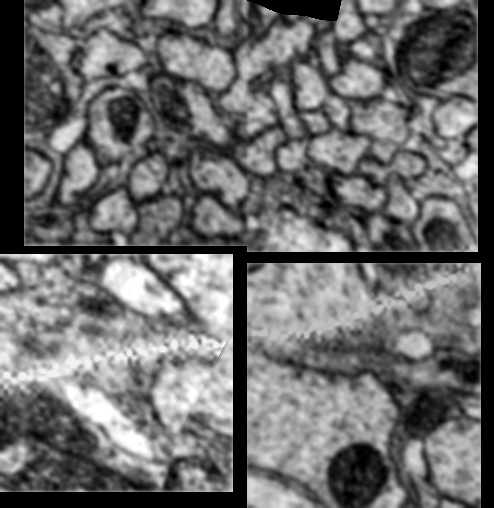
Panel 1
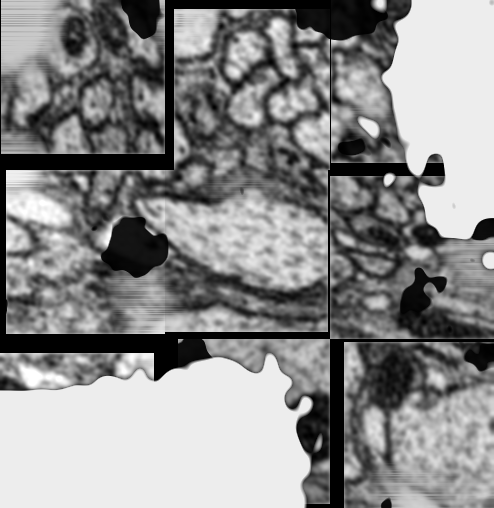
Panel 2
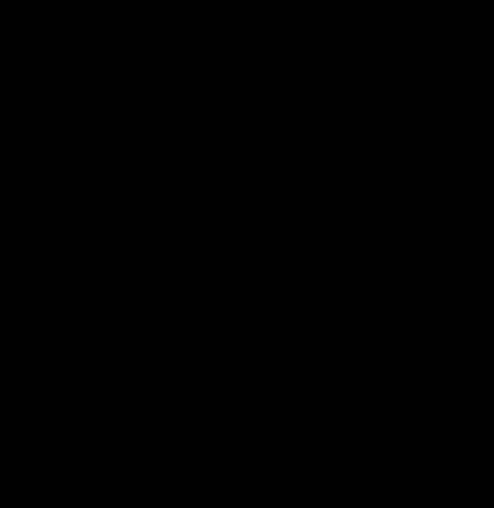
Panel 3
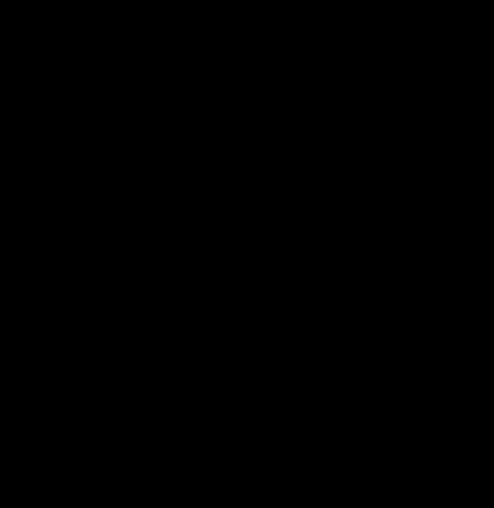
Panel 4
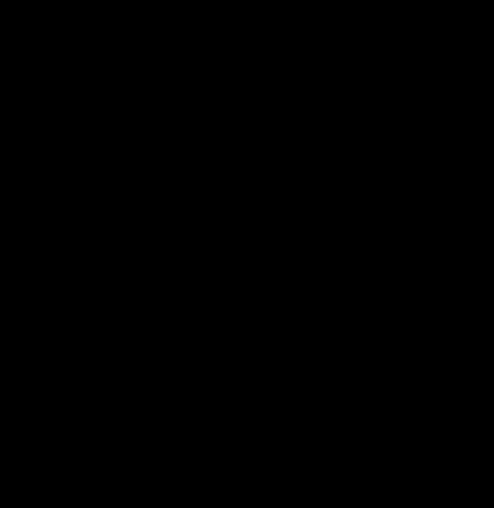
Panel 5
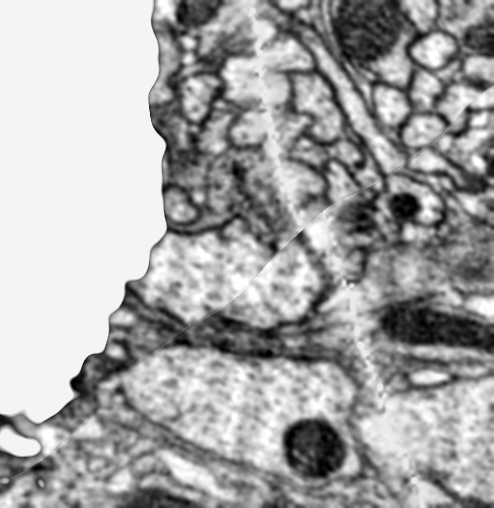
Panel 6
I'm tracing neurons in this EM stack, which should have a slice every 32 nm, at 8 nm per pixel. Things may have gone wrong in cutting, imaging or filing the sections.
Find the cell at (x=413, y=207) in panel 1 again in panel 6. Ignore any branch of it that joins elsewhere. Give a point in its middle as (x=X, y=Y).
(x=342, y=189)

